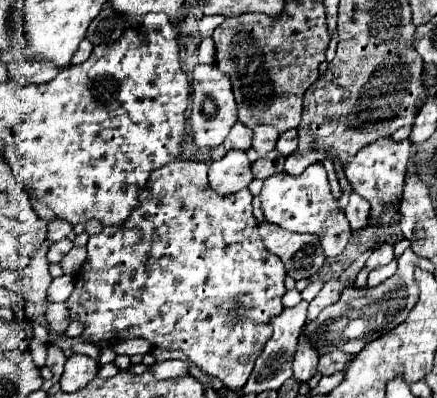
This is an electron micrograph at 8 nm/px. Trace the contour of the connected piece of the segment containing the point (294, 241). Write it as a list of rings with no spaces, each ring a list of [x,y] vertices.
[[[269,222],[259,224],[259,234],[265,242],[265,248],[283,260],[287,274],[295,280],[315,276],[325,264],[325,254],[319,246],[319,238],[313,234],[287,232],[281,226]]]

